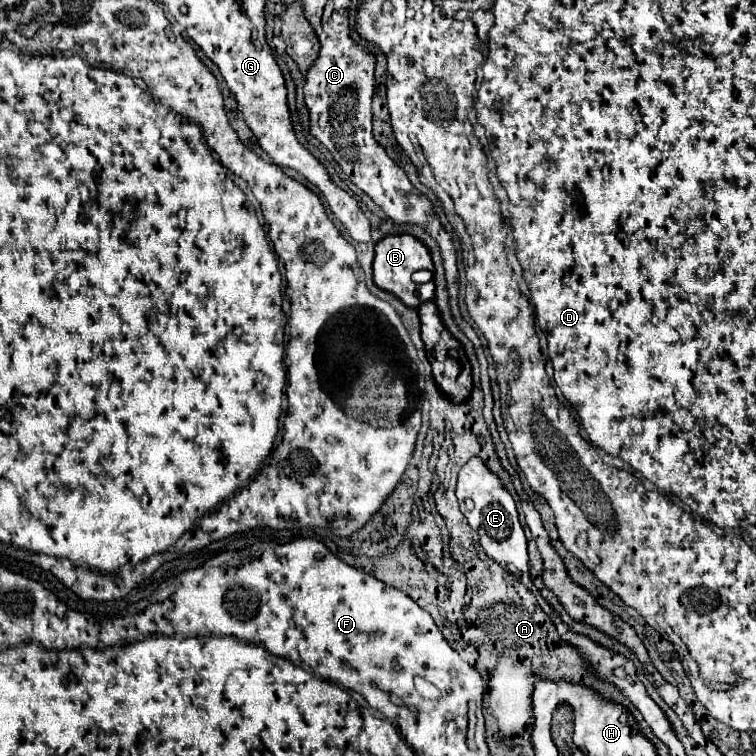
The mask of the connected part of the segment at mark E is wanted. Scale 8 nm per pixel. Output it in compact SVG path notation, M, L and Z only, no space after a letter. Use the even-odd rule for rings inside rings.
M471 458L457 476L457 500L459 500L459 508L463 512L463 516L467 518L469 526L479 534L479 544L485 550L485 554L495 560L501 568L505 568L507 572L515 574L517 578L527 576L527 540L525 540L525 532L519 524L519 516L517 516L517 508L515 502L511 498L511 494L507 490L503 490L499 478L495 474L489 472L489 468L485 466L485 462L481 458ZM465 500L473 500L473 508L467 510Z

